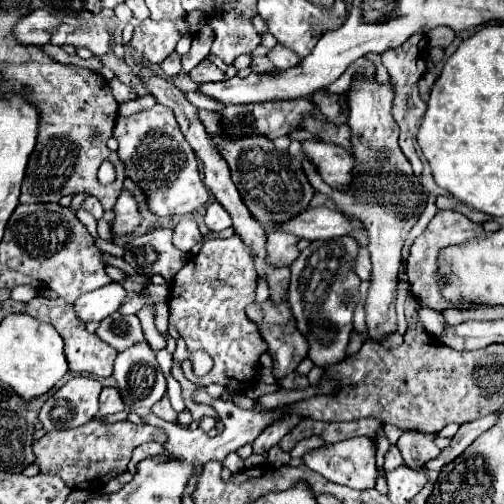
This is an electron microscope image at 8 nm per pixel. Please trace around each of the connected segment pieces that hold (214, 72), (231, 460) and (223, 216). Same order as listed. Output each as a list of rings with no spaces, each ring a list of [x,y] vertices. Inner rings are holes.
[[[202,61],[190,71],[190,77],[196,83],[206,83],[206,81],[222,81],[226,75],[212,61]]]
[[[236,452],[227,455],[224,461],[222,461],[222,465],[229,469],[231,473],[240,472],[245,468],[244,460]]]
[[[210,203],[208,209],[206,209],[206,215],[204,215],[204,223],[208,225],[208,229],[212,231],[222,231],[222,229],[228,229],[230,227],[230,215],[228,211],[220,205],[220,203]]]

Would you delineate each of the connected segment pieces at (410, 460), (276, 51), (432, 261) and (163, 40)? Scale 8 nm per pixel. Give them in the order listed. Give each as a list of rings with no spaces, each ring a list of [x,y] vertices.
[[[420,431],[402,433],[396,447],[404,457],[404,465],[414,471],[424,471],[424,465],[440,455],[440,449],[434,445],[434,435],[426,435]]]
[[[278,43],[274,49],[270,49],[268,57],[272,59],[272,63],[274,63],[278,69],[288,69],[288,67],[294,67],[294,65],[300,63],[300,57],[298,57],[294,51],[290,51],[290,49],[286,49],[284,45],[280,45],[280,43]]]
[[[438,211],[434,215],[434,219],[428,223],[426,231],[414,241],[412,249],[410,249],[410,257],[408,257],[408,283],[410,283],[410,291],[412,291],[412,297],[418,299],[422,305],[428,305],[430,309],[434,309],[436,313],[444,313],[446,309],[462,309],[462,311],[468,311],[468,309],[476,309],[478,305],[476,303],[468,303],[468,301],[460,301],[460,303],[452,303],[448,299],[444,299],[442,291],[444,291],[444,279],[442,275],[438,273],[438,255],[444,247],[448,245],[460,245],[460,243],[466,243],[468,239],[474,239],[474,237],[484,237],[488,235],[484,231],[482,225],[478,223],[472,223],[468,217],[464,217],[462,213],[456,213],[456,211]]]
[[[148,17],[134,29],[130,45],[150,63],[162,63],[174,51],[180,37],[182,33],[178,31],[176,21],[154,21]]]

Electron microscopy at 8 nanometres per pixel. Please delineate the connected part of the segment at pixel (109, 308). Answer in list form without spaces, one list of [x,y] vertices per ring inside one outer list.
[[[108,283],[92,293],[80,295],[74,303],[76,313],[82,321],[102,321],[104,317],[112,315],[122,303],[126,301],[126,289],[120,283]]]

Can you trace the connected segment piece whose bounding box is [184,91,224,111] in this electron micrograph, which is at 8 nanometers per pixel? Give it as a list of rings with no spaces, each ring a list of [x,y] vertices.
[[[185,92],[184,95],[186,95],[186,99],[192,103],[192,105],[196,105],[198,109],[210,109],[210,111],[220,111],[224,105],[222,103],[216,103],[214,99],[210,99],[210,97],[204,97],[202,93],[192,93]]]

